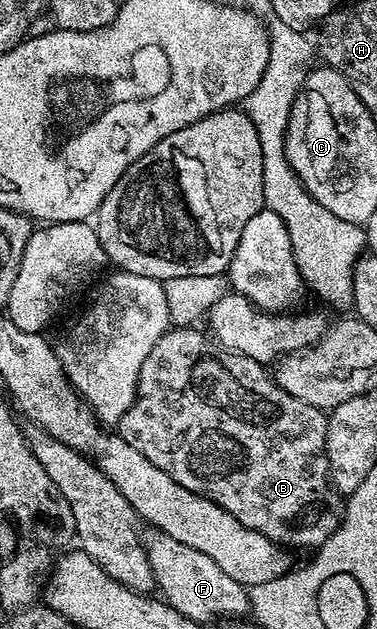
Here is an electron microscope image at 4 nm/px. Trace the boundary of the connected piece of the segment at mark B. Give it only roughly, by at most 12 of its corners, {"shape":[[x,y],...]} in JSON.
{"shape":[[173,326],[118,434],[285,549],[342,518],[328,415]]}

